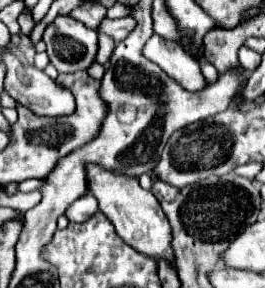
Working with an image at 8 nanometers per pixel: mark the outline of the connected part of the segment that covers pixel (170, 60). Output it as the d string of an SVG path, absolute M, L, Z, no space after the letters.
M153 34L147 48L143 48L143 56L155 62L169 78L181 82L181 86L189 92L199 92L207 86L199 62L191 58L177 42L167 42L167 38Z

